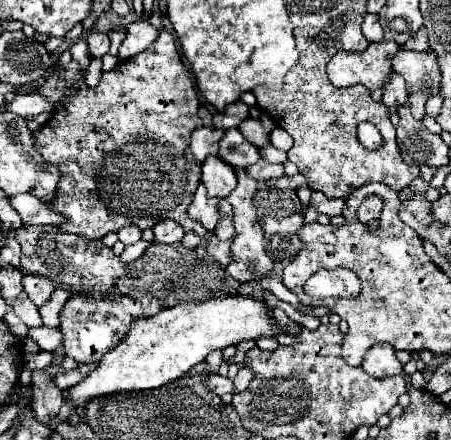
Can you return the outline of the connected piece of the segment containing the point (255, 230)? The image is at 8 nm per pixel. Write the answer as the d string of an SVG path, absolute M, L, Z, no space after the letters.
M233 168L237 174L237 188L233 190L233 194L227 198L227 202L231 202L233 206L233 226L235 226L235 238L231 244L231 252L235 254L235 262L231 262L227 266L227 272L231 278L239 280L239 282L249 282L255 276L267 276L273 270L273 260L265 254L263 248L263 228L259 224L257 212L253 210L253 194L257 192L257 182L253 178L247 178L247 172L243 168Z

